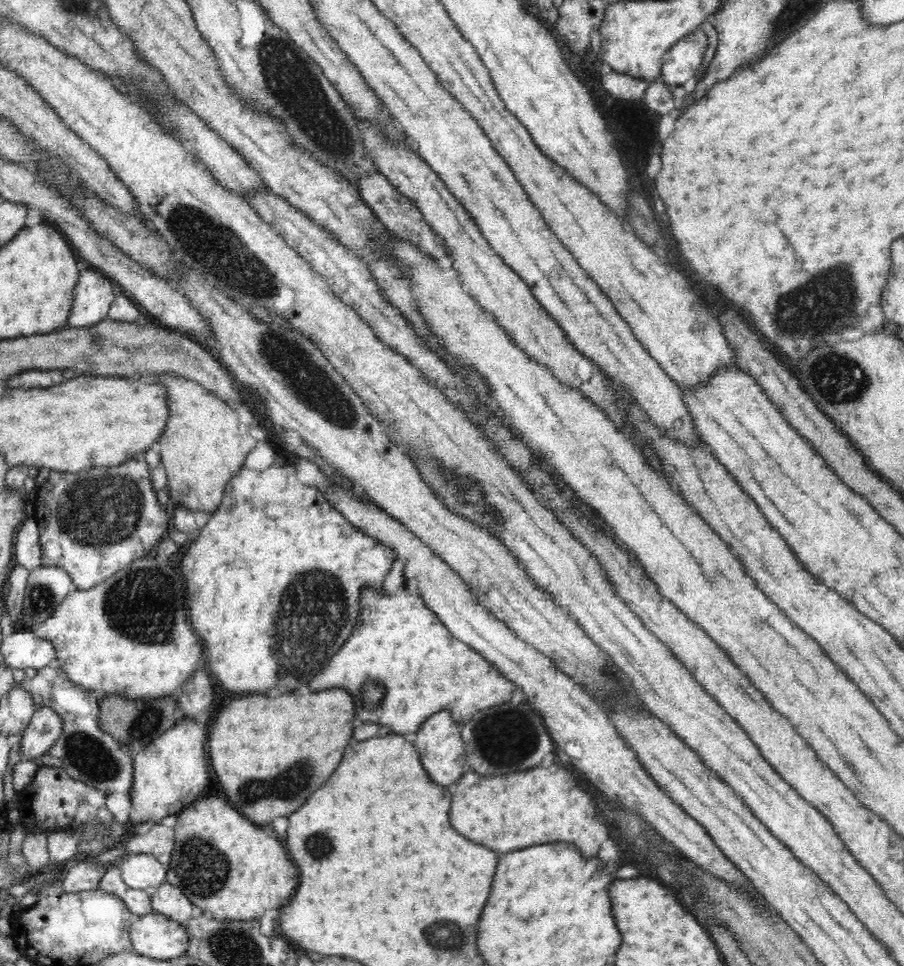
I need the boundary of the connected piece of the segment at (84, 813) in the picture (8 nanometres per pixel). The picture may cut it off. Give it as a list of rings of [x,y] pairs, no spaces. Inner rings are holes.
[[[48,765],[40,766],[32,782],[25,786],[19,793],[21,819],[26,828],[27,834],[40,834],[48,830],[69,830],[69,832],[79,832],[85,836],[84,839],[95,840],[94,836],[97,830],[97,824],[102,827],[111,827],[114,822],[114,816],[106,807],[106,794],[98,788],[90,786],[85,782],[80,782],[72,778],[63,767],[52,767]],[[90,822],[86,830],[80,829],[82,824]]]

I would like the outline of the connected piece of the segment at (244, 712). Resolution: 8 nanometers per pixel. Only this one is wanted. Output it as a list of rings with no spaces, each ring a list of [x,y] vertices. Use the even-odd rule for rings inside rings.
[[[332,688],[332,690],[320,690],[320,692],[312,692],[308,696],[280,696],[280,698],[272,698],[272,696],[266,696],[266,694],[260,694],[260,696],[248,696],[248,698],[238,698],[238,700],[232,700],[218,716],[216,724],[212,726],[212,732],[210,732],[210,758],[212,758],[212,766],[222,782],[222,786],[226,788],[226,796],[228,800],[242,812],[248,816],[248,820],[256,822],[256,824],[268,824],[280,816],[280,814],[292,814],[294,810],[298,810],[320,786],[324,786],[324,782],[330,780],[330,776],[336,772],[336,768],[340,766],[342,762],[342,756],[344,756],[344,750],[348,746],[348,742],[352,740],[354,736],[354,724],[356,720],[356,702],[352,698],[352,694],[348,690],[342,688]]]

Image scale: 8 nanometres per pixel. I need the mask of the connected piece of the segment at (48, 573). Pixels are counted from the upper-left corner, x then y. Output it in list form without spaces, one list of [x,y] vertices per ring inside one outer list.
[[[39,567],[30,571],[24,598],[24,616],[45,622],[75,590],[72,576],[64,568]]]

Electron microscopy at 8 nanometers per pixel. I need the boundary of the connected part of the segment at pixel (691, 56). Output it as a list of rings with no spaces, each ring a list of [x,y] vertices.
[[[700,27],[671,46],[664,53],[661,69],[661,78],[665,86],[671,90],[677,86],[690,87],[704,60],[706,48],[708,37]]]

